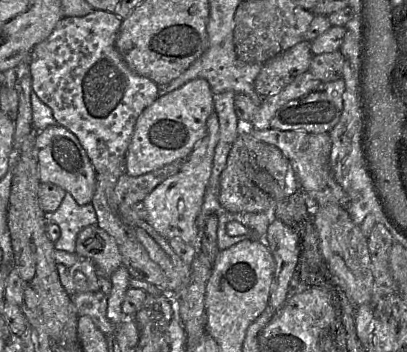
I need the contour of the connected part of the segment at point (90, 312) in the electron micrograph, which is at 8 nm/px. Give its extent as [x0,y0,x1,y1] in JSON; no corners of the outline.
[71,290,119,335]

